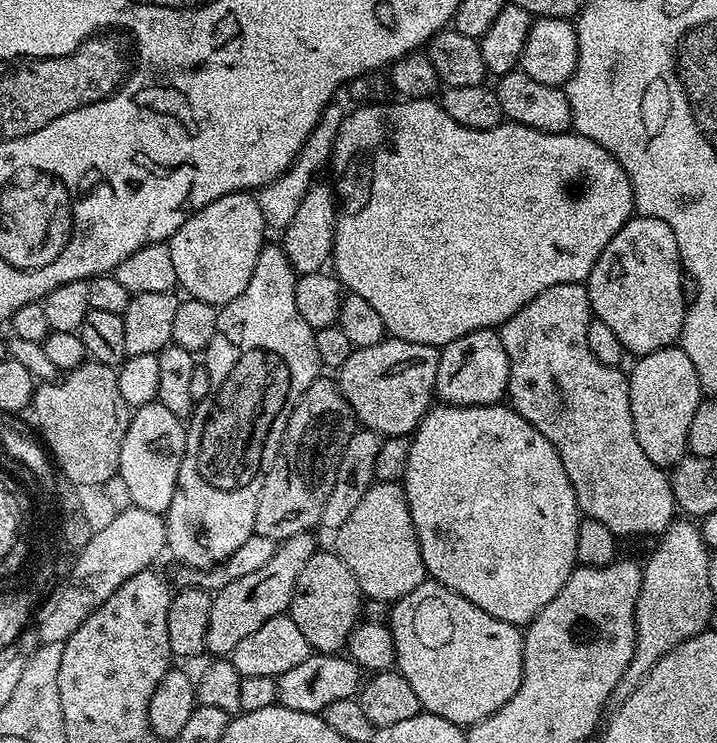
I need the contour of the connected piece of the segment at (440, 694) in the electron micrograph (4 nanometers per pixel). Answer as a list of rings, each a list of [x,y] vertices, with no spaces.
[[[425,579],[424,583],[419,584],[410,594],[406,594],[400,600],[395,601],[391,605],[390,627],[394,634],[394,650],[396,651],[395,671],[400,672],[402,678],[406,678],[406,682],[410,682],[414,694],[418,694],[418,702],[423,711],[438,714],[438,718],[446,718],[446,722],[471,726],[490,718],[490,714],[494,714],[502,706],[506,706],[506,702],[510,702],[510,698],[514,698],[514,694],[518,694],[518,686],[522,682],[522,670],[524,669],[523,631],[517,625],[502,622],[498,618],[486,614],[486,610],[478,610],[478,606],[474,606],[474,602],[466,602],[466,598],[462,598],[462,594],[442,586],[437,580]]]

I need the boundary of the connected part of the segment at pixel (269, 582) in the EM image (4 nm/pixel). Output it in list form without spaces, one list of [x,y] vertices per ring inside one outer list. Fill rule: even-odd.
[[[311,531],[299,532],[288,540],[279,541],[274,558],[270,558],[266,566],[254,570],[254,574],[242,574],[242,578],[230,582],[213,595],[210,626],[206,630],[206,649],[209,653],[213,652],[213,657],[231,657],[234,646],[238,646],[242,638],[254,634],[254,630],[258,630],[258,626],[265,622],[270,622],[270,618],[287,613],[288,607],[292,605],[298,574],[302,574],[302,566],[306,566],[306,562],[310,562],[310,558],[318,550],[318,544],[312,535]]]

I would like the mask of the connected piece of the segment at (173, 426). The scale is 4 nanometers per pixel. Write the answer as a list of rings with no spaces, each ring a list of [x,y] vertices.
[[[159,402],[147,404],[131,413],[126,438],[122,438],[118,473],[119,480],[126,482],[131,507],[167,513],[170,502],[174,502],[174,490],[186,450],[187,437],[185,421],[170,414],[170,410],[166,410],[166,406]]]

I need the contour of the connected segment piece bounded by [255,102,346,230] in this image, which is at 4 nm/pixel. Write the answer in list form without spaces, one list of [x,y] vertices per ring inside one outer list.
[[[336,102],[329,104],[328,109],[322,114],[318,126],[314,126],[310,138],[306,138],[306,142],[300,153],[296,155],[293,164],[281,176],[274,178],[274,182],[270,182],[265,188],[259,189],[255,193],[258,206],[264,215],[265,225],[269,229],[283,230],[290,226],[290,222],[294,222],[294,214],[297,213],[298,206],[302,206],[302,200],[306,198],[310,186],[317,183],[319,176],[316,175],[319,174],[323,164],[325,167],[325,164],[331,161],[332,147],[338,138],[338,130],[346,115],[345,109],[340,109],[338,104]]]

